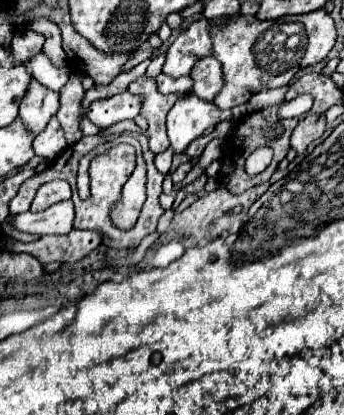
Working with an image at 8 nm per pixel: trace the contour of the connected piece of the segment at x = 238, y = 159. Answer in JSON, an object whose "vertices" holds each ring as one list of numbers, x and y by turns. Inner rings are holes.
{"vertices":[[268,106,264,110,258,110,258,112,252,112,252,114,246,114,238,126,234,128,234,132,226,138,226,144,224,144,224,154,220,158,220,174,222,174,222,180,226,184,226,188,232,192,232,194,240,194,248,188,254,188,256,184,260,184,264,178,268,180,274,170,278,168,278,162,282,158,286,158,286,152,288,152,288,142,290,142,290,134,292,130,296,128,298,122,294,120,280,120,276,116,276,106],[260,146,270,146,274,150,274,158,272,158,272,164,266,168,264,174,258,174,258,176,248,176,244,172,244,162,246,158]]}

